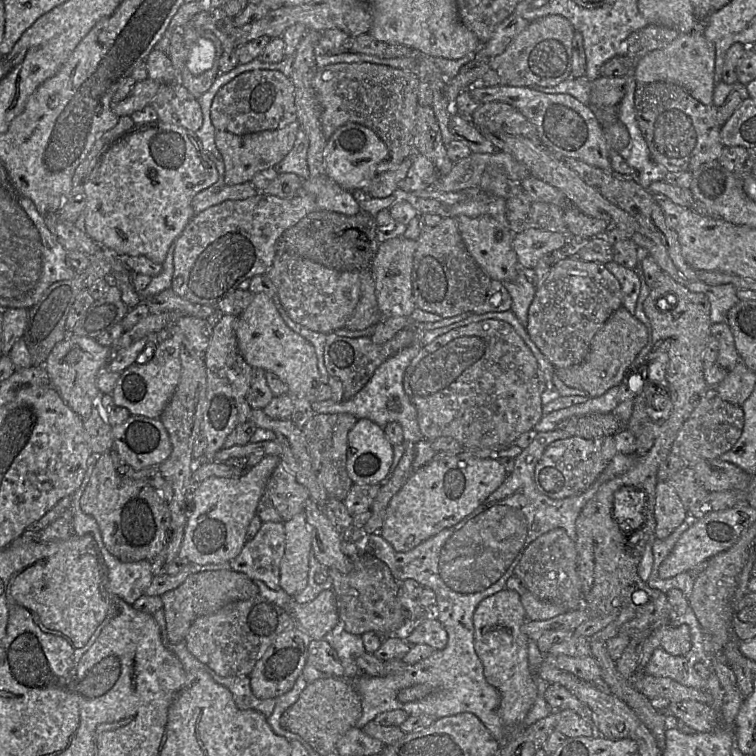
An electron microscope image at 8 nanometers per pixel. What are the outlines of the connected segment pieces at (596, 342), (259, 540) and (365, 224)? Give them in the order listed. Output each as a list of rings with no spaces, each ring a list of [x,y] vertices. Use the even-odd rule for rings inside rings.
[[[622,305],[594,334],[585,359],[579,364],[556,368],[555,374],[567,386],[586,391],[590,398],[597,397],[621,383],[626,370],[647,344],[648,335],[645,325]]]
[[[284,521],[264,522],[257,535],[246,542],[239,555],[230,561],[232,570],[245,573],[252,580],[261,580],[272,590],[281,589],[281,561],[285,553]]]
[[[317,209],[286,229],[276,240],[276,253],[288,253],[309,259],[337,271],[369,269],[378,249],[376,219],[361,210],[348,216],[338,212]]]

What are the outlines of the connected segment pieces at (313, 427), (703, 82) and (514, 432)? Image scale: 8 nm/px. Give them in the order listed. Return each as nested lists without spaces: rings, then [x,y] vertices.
[[[348,413],[314,414],[301,429],[318,482],[330,498],[343,501],[353,481],[347,472],[348,433],[358,419]]]
[[[701,31],[680,34],[671,44],[644,55],[634,68],[636,81],[679,85],[704,105],[713,104],[715,51]]]
[[[484,319],[479,322],[452,329],[437,337],[430,344],[424,346],[407,367],[403,377],[403,388],[410,402],[417,410],[417,419],[423,439],[433,441],[439,437],[452,437],[465,448],[489,448],[491,446],[507,445],[525,430],[532,429],[542,413],[541,394],[545,379],[531,350],[515,329],[506,321],[500,319]]]

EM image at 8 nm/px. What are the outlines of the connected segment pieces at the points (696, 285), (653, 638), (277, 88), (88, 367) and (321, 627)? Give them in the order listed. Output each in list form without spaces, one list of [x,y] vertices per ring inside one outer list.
[[[697,280],[686,281],[685,286],[690,291],[700,292],[707,296],[712,323],[726,322],[728,311],[739,301],[737,287],[731,283],[708,285]]]
[[[685,624],[680,626],[661,626],[653,631],[646,639],[639,659],[639,670],[643,670],[653,654],[653,651],[662,647],[671,655],[684,655],[691,648],[691,636],[689,627]]]
[[[253,70],[242,73],[216,93],[210,116],[216,131],[235,135],[282,128],[297,121],[293,83],[277,70]]]
[[[69,333],[54,347],[46,361],[45,366],[52,386],[66,397],[67,402],[70,402],[70,406],[84,421],[99,403],[98,373],[102,367],[107,366],[113,355],[114,346],[102,344],[98,338]]]
[[[323,590],[314,600],[308,603],[299,604],[293,602],[292,617],[312,640],[323,640],[336,624],[340,621],[338,614],[337,597],[332,590]]]

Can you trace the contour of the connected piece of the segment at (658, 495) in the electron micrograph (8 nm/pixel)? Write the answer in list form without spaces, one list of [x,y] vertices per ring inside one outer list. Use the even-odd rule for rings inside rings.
[[[657,481],[654,503],[654,537],[667,538],[682,524],[687,514],[676,491],[667,482]]]

